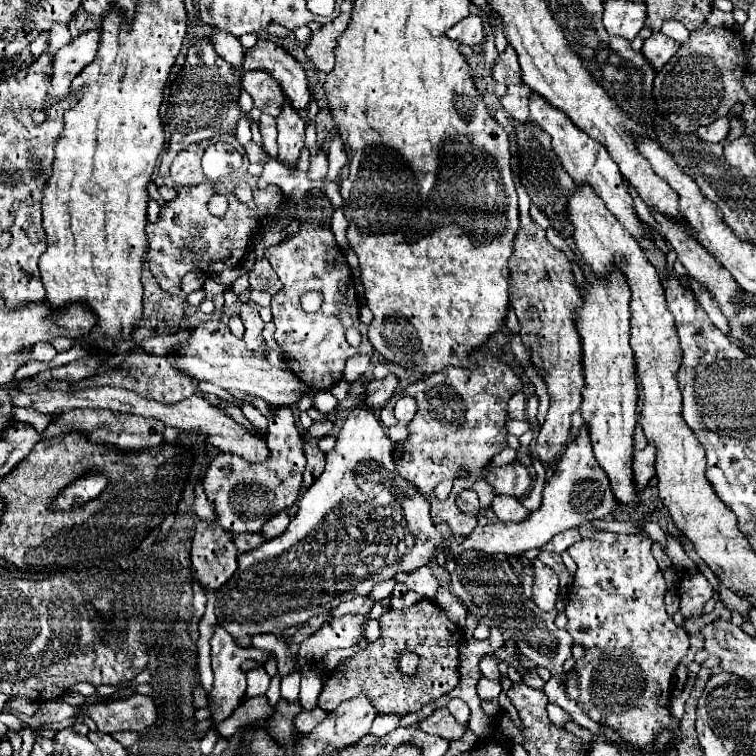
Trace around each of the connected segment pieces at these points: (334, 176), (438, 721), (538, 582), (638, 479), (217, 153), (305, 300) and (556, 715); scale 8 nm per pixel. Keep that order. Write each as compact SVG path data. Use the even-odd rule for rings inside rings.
M340 133L332 135L332 139L330 139L328 161L330 161L330 169L328 169L326 179L328 181L338 181L338 177L342 173L342 167L346 165L346 151L344 151L344 141L342 141Z
M440 707L428 719L420 721L418 729L426 731L426 733L436 733L436 735L448 739L448 741L456 741L464 735L466 727L458 725L446 707Z
M534 559L534 589L532 589L532 601L542 611L552 611L558 597L558 575L546 567L540 559Z
M648 443L642 451L634 453L634 487L636 491L642 491L648 481L656 475L654 473L654 457L656 457L656 447L652 443Z
M217 142L210 145L204 153L204 175L218 181L242 167L242 155L227 143Z
M318 291L307 292L301 297L302 308L308 313L313 313L319 310L322 302L323 295Z
M548 703L548 717L558 727L564 727L570 721L568 713L564 713L564 709L560 705L554 705L554 703Z

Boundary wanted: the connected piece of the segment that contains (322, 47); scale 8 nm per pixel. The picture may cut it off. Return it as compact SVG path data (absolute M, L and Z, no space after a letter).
M344 1L340 7L340 15L326 23L320 31L314 31L310 41L306 43L306 57L312 61L314 69L322 71L322 73L330 73L330 69L334 67L334 47L336 47L336 39L346 31L348 23L350 23L350 15L352 15L352 3Z

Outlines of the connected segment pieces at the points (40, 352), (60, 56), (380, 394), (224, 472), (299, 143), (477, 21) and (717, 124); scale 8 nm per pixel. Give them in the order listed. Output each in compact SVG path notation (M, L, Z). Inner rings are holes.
M38 343L32 347L32 357L36 361L52 361L56 355L56 349L50 343Z
M92 29L86 33L80 33L78 37L74 37L68 45L64 45L58 53L56 53L56 61L54 61L54 75L52 75L52 85L50 85L50 93L48 99L50 103L54 99L64 97L70 91L70 83L72 79L86 67L90 65L90 61L96 57L100 45L100 31Z
M386 375L380 381L372 379L366 389L366 405L370 409L378 409L378 407L386 405L388 399L392 399L398 385L400 385L400 379L396 375Z
M280 405L274 407L272 415L268 415L268 459L262 463L246 463L238 455L226 455L220 453L204 481L204 489L208 495L210 505L214 507L214 513L218 517L218 523L224 529L230 529L234 533L258 533L260 527L280 513L282 509L290 507L300 497L300 485L302 485L302 473L306 467L306 457L302 451L304 439L294 423L292 407Z
M290 99L284 101L276 125L278 125L278 159L282 159L288 167L292 167L300 155L300 149L304 147L306 123L300 117L300 111L290 105Z
M468 15L466 19L448 29L448 37L474 47L484 39L484 23L478 15Z
M722 117L722 119L714 121L712 125L698 127L696 129L696 137L702 139L702 141L706 141L706 143L718 143L720 139L724 139L728 135L728 129L730 129L728 117Z

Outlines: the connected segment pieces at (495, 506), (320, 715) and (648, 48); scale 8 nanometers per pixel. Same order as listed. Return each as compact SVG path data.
M496 495L490 507L500 521L522 521L528 515L528 509L524 509L522 503L510 495Z
M316 707L316 709L312 709L312 711L302 711L296 719L294 719L294 723L296 723L296 729L300 731L300 733L310 733L310 729L314 729L320 721L324 721L328 717L328 713L324 711L324 709L320 709L320 707Z
M652 33L642 47L642 55L646 57L646 61L650 61L650 67L654 67L654 71L660 71L664 63L668 63L668 59L678 51L678 43L670 37L666 37L664 33Z

